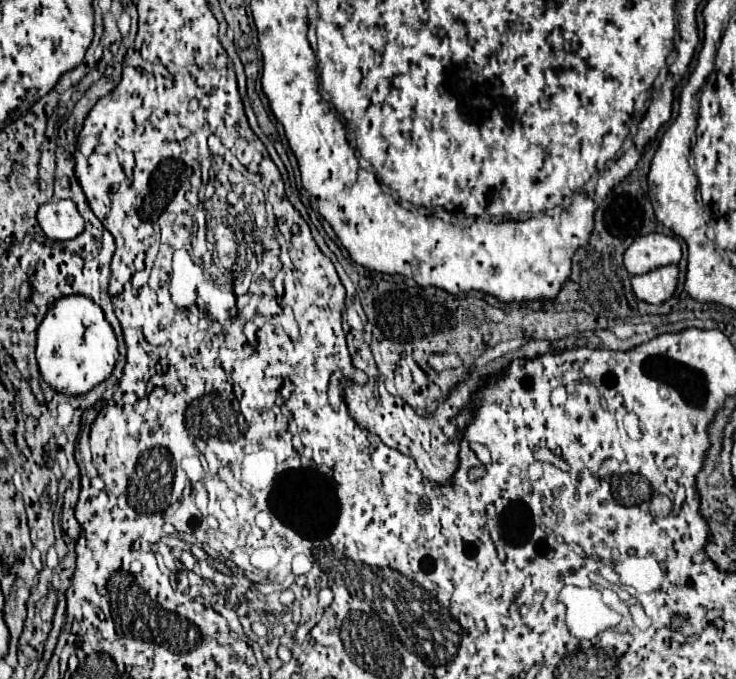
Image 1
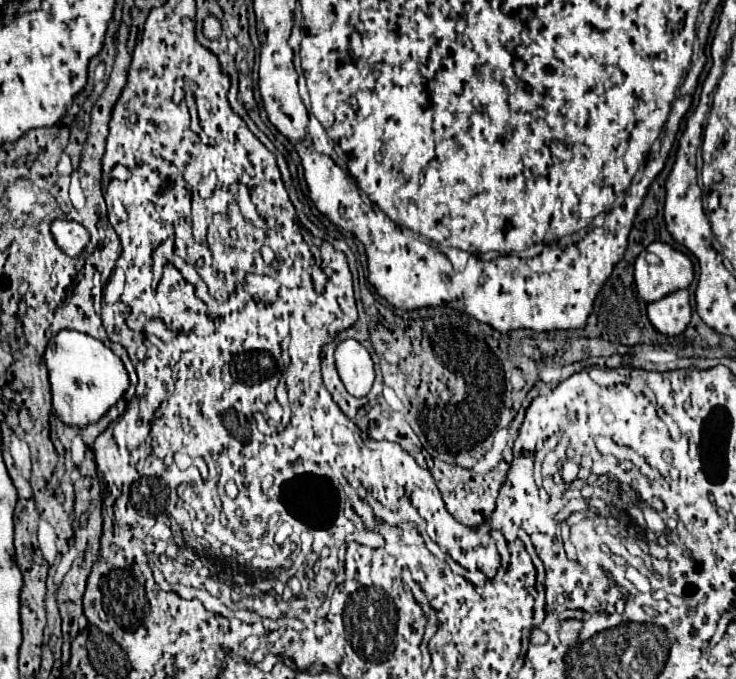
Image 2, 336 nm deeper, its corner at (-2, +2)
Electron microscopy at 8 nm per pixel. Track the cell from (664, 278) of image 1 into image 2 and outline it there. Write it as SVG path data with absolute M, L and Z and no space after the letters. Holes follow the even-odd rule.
M685 289L673 291L659 301L647 305L647 315L651 325L665 335L679 335L685 331L691 319L689 293Z

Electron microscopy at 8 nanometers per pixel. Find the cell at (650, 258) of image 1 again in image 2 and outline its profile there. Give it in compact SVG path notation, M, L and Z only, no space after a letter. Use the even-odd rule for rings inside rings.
M661 241L649 243L649 245L639 253L639 257L637 257L637 261L635 261L635 285L637 285L639 295L641 295L647 303L657 301L657 299L661 299L661 297L665 297L665 295L669 295L669 293L673 293L673 291L677 291L677 289L687 289L691 281L693 281L693 263L691 263L691 259L689 259L685 253L673 249L673 247L667 245L667 243L661 243ZM647 255L657 255L657 257L661 259L661 263L659 263L659 265L649 263L649 261L647 261Z

